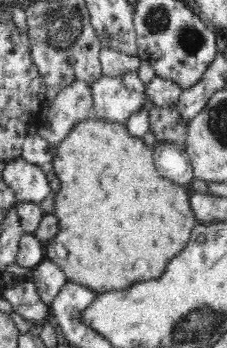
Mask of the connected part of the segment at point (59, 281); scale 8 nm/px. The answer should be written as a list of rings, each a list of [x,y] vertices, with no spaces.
[[[44,259],[31,270],[33,272],[32,282],[35,284],[41,300],[50,304],[61,291],[61,287],[68,282],[65,272],[49,259]]]

